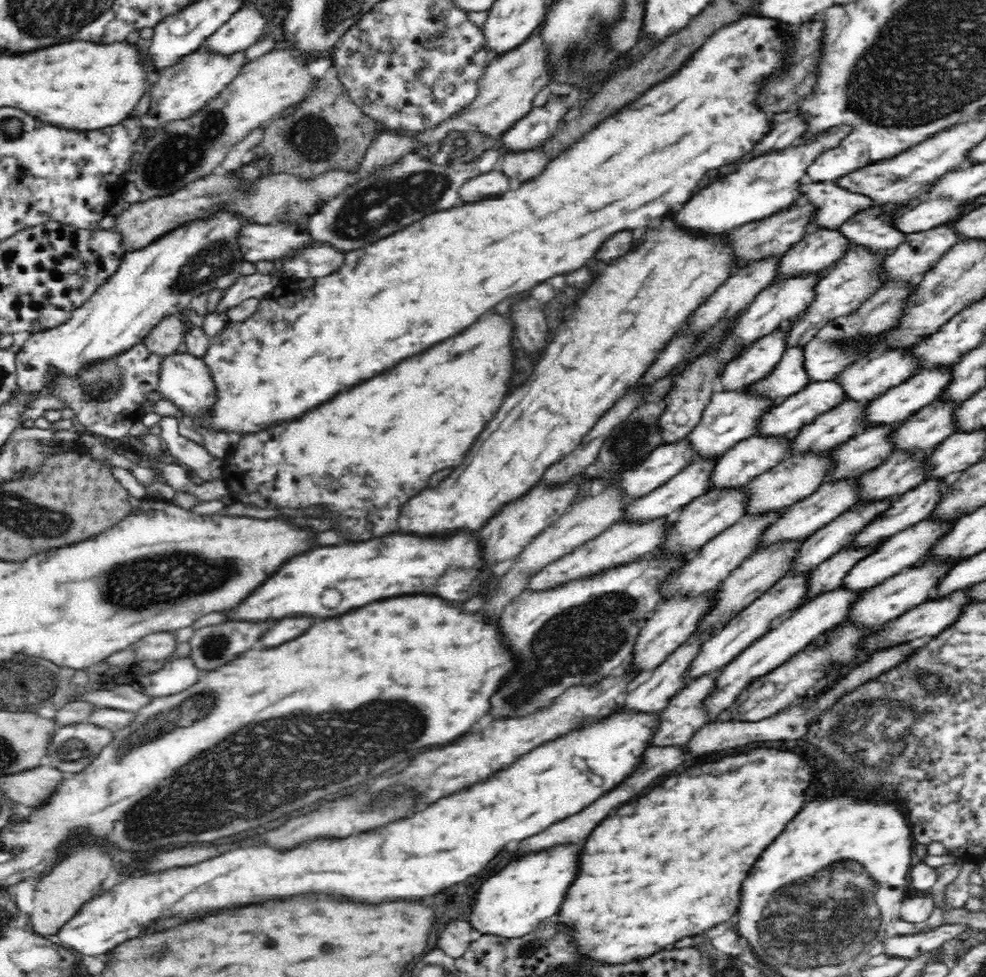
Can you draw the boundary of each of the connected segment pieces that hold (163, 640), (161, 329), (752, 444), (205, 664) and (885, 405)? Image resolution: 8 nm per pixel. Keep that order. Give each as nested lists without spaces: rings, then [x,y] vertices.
[[[155,632],[133,642],[129,649],[133,650],[137,664],[141,660],[169,659],[176,651],[176,647],[176,637],[173,633]]]
[[[177,315],[165,316],[144,337],[143,344],[162,358],[183,349],[183,322]]]
[[[755,434],[747,439],[741,440],[733,444],[720,458],[715,460],[709,477],[707,480],[708,488],[706,493],[711,491],[722,491],[724,489],[741,489],[741,486],[747,484],[755,476],[771,469],[775,464],[778,464],[782,459],[786,458],[785,442],[788,436],[772,436],[772,438],[763,438]]]
[[[214,624],[200,628],[189,639],[189,659],[200,670],[214,670],[232,660],[236,652],[246,652],[266,630],[266,624]]]
[[[944,366],[944,368],[920,370],[898,386],[893,386],[874,400],[866,402],[863,406],[863,426],[865,428],[896,426],[897,423],[905,421],[910,415],[938,398],[942,389],[947,385],[949,368],[950,366]]]

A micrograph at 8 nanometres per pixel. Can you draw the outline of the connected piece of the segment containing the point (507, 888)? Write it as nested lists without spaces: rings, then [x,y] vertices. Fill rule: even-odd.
[[[556,846],[550,852],[528,854],[484,880],[470,910],[470,926],[479,934],[502,939],[522,938],[524,934],[536,930],[540,922],[556,914],[556,908],[560,908],[560,900],[564,898],[568,884],[572,884],[576,848],[578,846]]]

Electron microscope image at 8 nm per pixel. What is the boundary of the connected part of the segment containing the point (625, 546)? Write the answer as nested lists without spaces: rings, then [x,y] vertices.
[[[669,517],[656,518],[656,520],[648,520],[648,522],[635,521],[634,524],[616,522],[598,536],[576,547],[572,552],[544,565],[544,568],[530,577],[525,590],[532,592],[552,590],[574,580],[602,574],[604,570],[611,570],[616,566],[639,560],[648,553],[656,552],[659,544],[662,544],[663,530],[668,520]]]

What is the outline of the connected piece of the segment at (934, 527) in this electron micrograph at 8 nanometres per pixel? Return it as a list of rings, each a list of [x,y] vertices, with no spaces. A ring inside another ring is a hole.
[[[956,519],[950,520],[950,522],[928,522],[924,520],[885,538],[873,547],[870,554],[857,560],[850,567],[850,570],[842,577],[839,588],[850,592],[867,591],[873,586],[882,584],[887,578],[909,569],[910,566],[914,566],[918,562],[919,558],[939,536],[949,531],[954,522]]]

